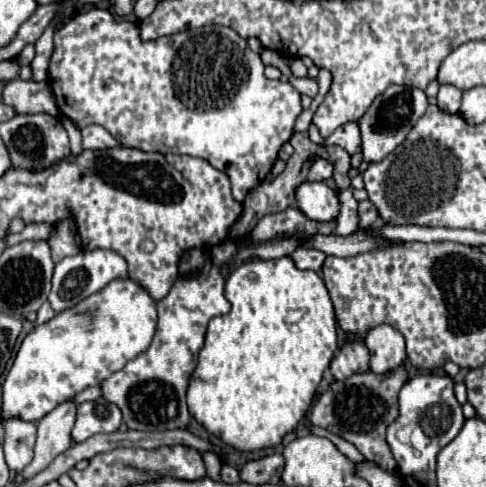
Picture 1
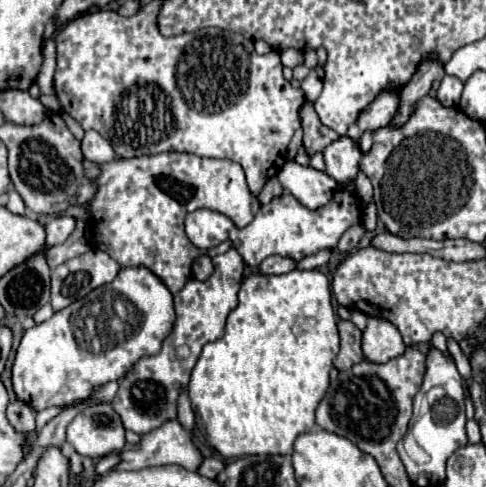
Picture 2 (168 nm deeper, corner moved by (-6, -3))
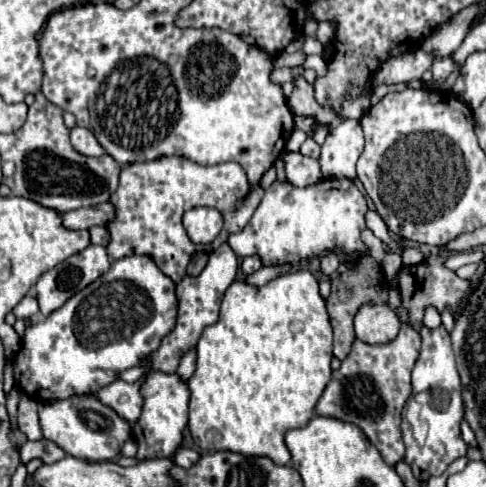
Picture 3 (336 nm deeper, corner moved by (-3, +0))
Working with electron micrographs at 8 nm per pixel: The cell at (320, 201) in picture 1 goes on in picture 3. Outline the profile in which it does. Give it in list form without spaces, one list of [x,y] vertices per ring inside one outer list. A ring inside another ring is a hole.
[[[286,153],[286,177],[292,185],[304,189],[308,185],[316,185],[322,179],[320,163],[302,153]]]

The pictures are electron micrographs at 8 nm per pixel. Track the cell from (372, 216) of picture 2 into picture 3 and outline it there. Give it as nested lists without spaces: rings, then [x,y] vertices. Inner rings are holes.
[[[370,229],[362,231],[362,241],[364,241],[368,253],[382,265],[382,271],[388,277],[388,285],[390,285],[388,305],[398,313],[402,327],[400,327],[398,337],[386,345],[366,345],[360,339],[354,341],[352,353],[342,361],[340,369],[332,373],[330,383],[326,385],[320,401],[316,403],[316,415],[340,419],[340,421],[360,427],[364,431],[364,435],[370,439],[370,443],[380,451],[384,463],[396,465],[404,457],[400,423],[402,423],[402,409],[412,395],[410,377],[412,377],[412,369],[414,369],[414,363],[420,353],[420,333],[408,325],[408,313],[404,313],[404,307],[400,305],[400,297],[390,281],[402,267],[400,255],[386,251],[382,241],[378,237],[374,237],[374,233]]]

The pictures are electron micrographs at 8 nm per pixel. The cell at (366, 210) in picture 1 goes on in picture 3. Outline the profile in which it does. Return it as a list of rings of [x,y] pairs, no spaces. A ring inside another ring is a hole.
[[[330,251],[326,257],[322,257],[322,273],[332,275],[338,269],[338,265],[340,265],[340,259],[334,251]]]

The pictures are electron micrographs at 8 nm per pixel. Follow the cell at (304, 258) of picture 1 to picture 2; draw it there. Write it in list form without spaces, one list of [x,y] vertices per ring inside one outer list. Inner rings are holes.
[[[269,256],[259,266],[259,274],[263,274],[263,276],[269,276],[269,274],[287,274],[291,270],[295,270],[295,260],[281,258],[281,256]]]

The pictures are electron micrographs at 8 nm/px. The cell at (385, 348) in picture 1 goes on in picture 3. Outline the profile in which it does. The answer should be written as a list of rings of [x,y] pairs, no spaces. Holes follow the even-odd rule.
[[[364,305],[354,317],[356,337],[368,345],[384,345],[396,339],[400,319],[390,305]]]

